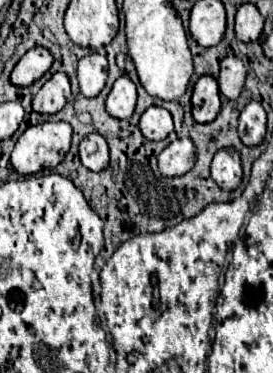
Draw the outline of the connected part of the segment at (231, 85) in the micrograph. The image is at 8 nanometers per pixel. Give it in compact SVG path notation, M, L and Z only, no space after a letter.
M227 56L221 62L221 74L217 80L221 94L225 94L229 100L235 100L245 84L245 76L247 76L247 70L243 62L237 56Z

